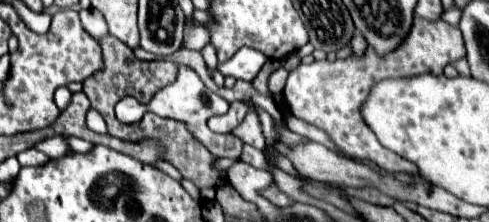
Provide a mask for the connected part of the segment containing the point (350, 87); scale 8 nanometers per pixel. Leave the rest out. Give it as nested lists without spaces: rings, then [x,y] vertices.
[[[414,19],[414,25],[408,37],[386,55],[378,55],[372,47],[366,47],[364,55],[350,55],[346,59],[336,61],[314,61],[312,65],[300,65],[300,69],[290,71],[290,77],[284,87],[284,99],[294,117],[322,129],[336,149],[354,159],[368,159],[382,169],[400,171],[400,173],[418,173],[416,163],[408,159],[400,159],[398,153],[384,147],[376,141],[374,131],[362,119],[362,105],[368,99],[372,87],[384,79],[400,79],[414,77],[422,73],[442,75],[444,67],[456,59],[466,55],[462,33],[458,27],[452,27],[444,21],[426,21]]]

